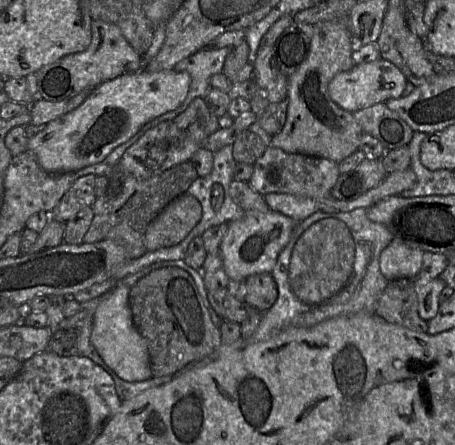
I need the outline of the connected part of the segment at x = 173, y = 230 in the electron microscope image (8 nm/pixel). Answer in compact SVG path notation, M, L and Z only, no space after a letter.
M187 192L173 199L147 226L147 251L172 247L182 242L202 217L200 202Z

